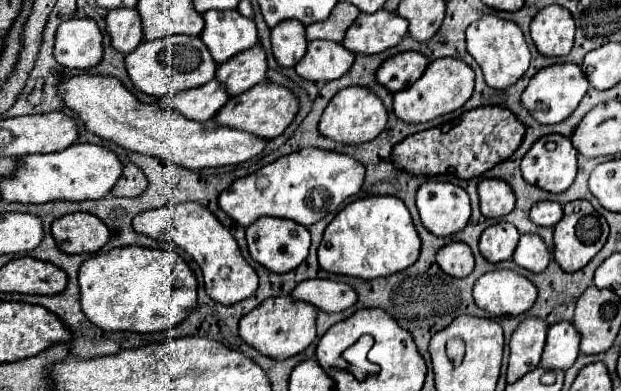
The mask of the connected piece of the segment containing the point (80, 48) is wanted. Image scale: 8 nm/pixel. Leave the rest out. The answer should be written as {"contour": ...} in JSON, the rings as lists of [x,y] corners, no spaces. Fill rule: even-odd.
{"contour":[[[89,17],[63,21],[55,35],[53,57],[59,65],[71,69],[89,69],[103,57],[103,35],[97,23]]]}

